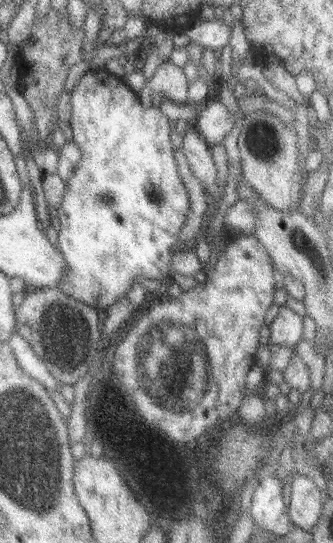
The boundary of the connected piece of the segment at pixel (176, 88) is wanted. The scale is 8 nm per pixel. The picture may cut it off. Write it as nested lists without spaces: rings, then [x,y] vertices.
[[[163,61],[157,66],[153,76],[146,80],[145,88],[148,92],[157,92],[162,100],[174,103],[184,103],[189,82],[183,75],[182,66]]]

